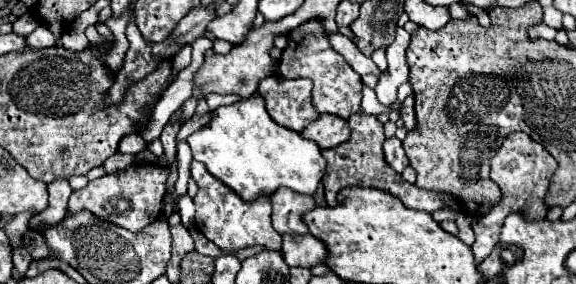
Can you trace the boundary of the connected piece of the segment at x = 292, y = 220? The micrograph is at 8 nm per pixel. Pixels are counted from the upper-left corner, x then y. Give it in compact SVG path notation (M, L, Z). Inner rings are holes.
M278 189L272 201L272 227L282 235L306 235L308 227L302 221L302 215L316 207L316 201L312 197L302 197L300 193L294 193L292 189Z

